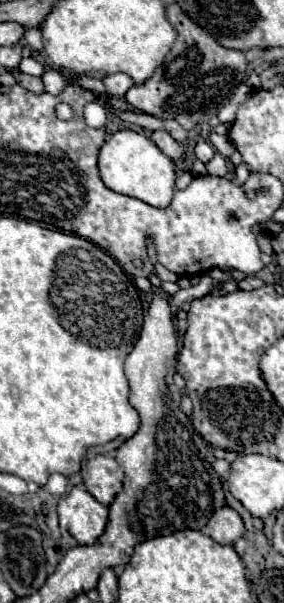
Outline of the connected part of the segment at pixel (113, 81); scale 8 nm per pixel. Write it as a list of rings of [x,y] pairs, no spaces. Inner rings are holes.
[[[113,74],[113,76],[107,76],[103,82],[105,82],[107,90],[109,90],[113,96],[119,96],[119,98],[123,98],[123,96],[127,94],[127,90],[135,86],[133,78],[127,76],[127,74]]]

